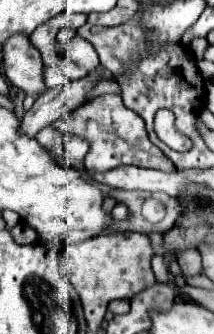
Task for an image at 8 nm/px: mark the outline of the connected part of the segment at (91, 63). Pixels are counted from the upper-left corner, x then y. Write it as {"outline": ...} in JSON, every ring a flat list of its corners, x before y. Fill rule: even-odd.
{"outline":[[74,37,74,39,68,43,68,47,64,49,64,57,72,59,76,65,84,67,86,71,94,71,94,69,100,65,98,53,96,53,94,47,92,47,86,39,82,39,82,37]]}

